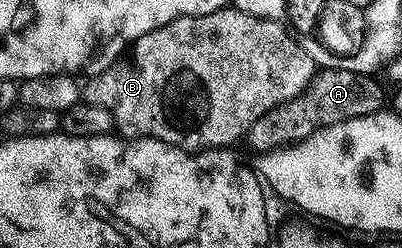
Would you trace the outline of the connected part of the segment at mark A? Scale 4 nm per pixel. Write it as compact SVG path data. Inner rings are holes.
M319 69L314 79L292 100L260 116L260 120L256 120L252 128L248 128L248 132L244 135L244 142L255 150L255 155L265 156L279 148L304 141L320 128L328 128L332 124L340 124L344 120L352 120L360 116L377 114L383 109L384 102L382 102L382 86L375 78L354 71Z

